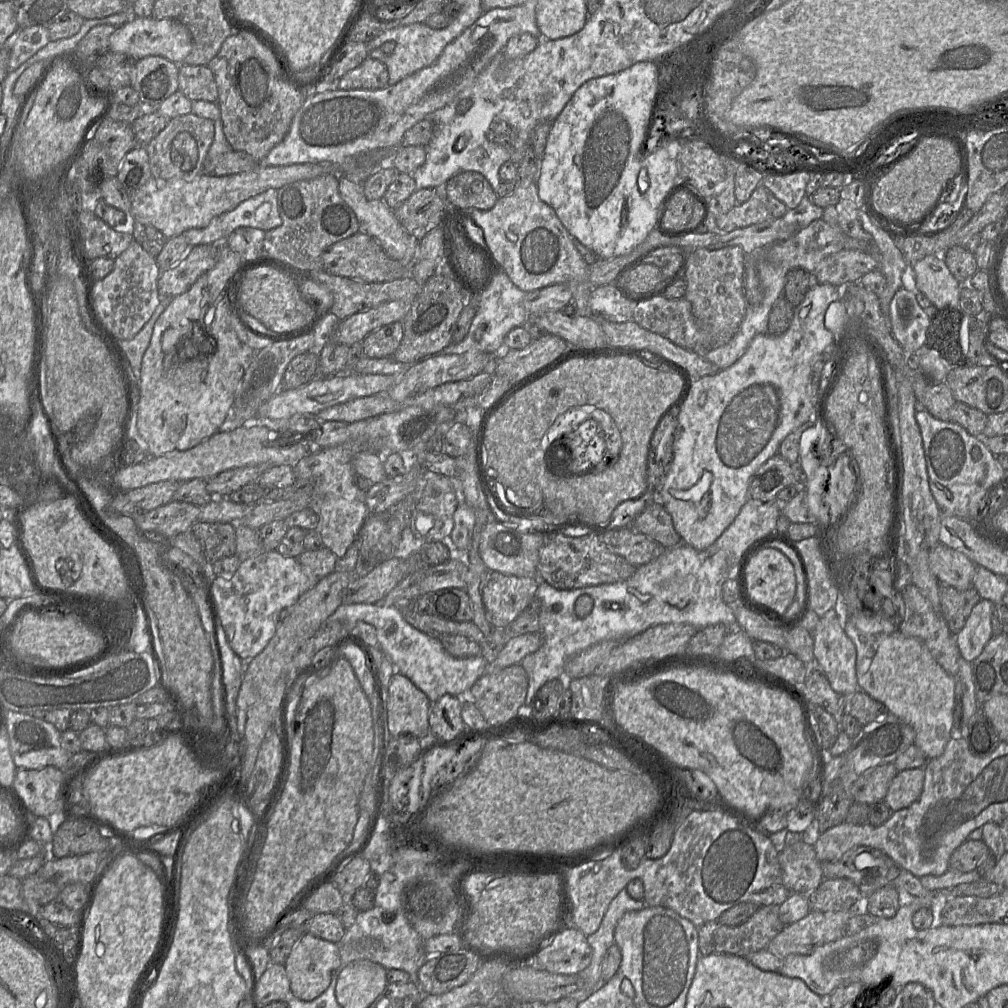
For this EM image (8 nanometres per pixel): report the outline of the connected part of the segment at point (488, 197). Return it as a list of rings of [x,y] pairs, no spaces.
[[[475,171],[454,175],[442,187],[446,203],[465,209],[490,210],[497,202],[497,194],[486,178]]]

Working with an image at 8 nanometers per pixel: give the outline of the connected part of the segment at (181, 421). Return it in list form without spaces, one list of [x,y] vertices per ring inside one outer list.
[[[224,242],[218,244],[218,249],[219,257],[215,266],[199,277],[186,292],[169,299],[166,309],[154,325],[149,345],[142,358],[138,381],[137,431],[148,445],[151,457],[159,457],[175,450],[189,450],[219,432],[233,405],[235,390],[244,374],[241,365],[242,344],[248,345],[254,351],[270,344],[268,339],[247,331],[230,313],[224,290],[243,260]]]

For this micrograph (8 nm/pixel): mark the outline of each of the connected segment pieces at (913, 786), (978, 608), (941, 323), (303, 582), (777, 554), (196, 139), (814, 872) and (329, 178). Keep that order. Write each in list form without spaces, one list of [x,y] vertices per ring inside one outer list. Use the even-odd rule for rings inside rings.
[[[924,768],[907,769],[896,774],[883,800],[891,812],[907,808],[919,799],[924,775]]]
[[[980,599],[956,636],[960,655],[970,663],[982,653],[992,638],[991,618],[994,607],[995,604],[991,601]]]
[[[937,309],[935,315],[931,316],[931,324],[926,331],[924,346],[938,350],[952,366],[965,365],[964,355],[959,343],[959,330],[961,321],[954,319],[952,315],[963,312],[957,309]],[[945,316],[950,316],[945,318]]]
[[[263,550],[242,560],[230,579],[215,576],[213,601],[233,651],[246,661],[256,657],[274,636],[279,620],[309,588],[309,578],[298,559],[283,556],[278,550]]]
[[[765,547],[746,567],[749,596],[765,607],[791,618],[786,611],[796,596],[796,576],[791,559],[777,548]]]
[[[193,112],[172,118],[146,146],[152,177],[161,183],[169,180],[193,180],[203,173],[204,160],[214,138],[214,121]]]
[[[804,842],[787,845],[779,853],[779,865],[783,883],[791,894],[808,896],[824,880],[813,846]]]
[[[321,175],[296,181],[277,190],[277,206],[282,224],[269,230],[260,257],[299,272],[321,268],[321,255],[328,246],[360,231],[352,209],[339,194],[339,175]]]

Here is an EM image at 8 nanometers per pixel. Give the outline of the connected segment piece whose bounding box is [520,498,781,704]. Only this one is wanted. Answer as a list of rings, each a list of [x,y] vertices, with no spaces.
[[[749,498],[733,522],[711,546],[704,550],[696,550],[681,543],[677,547],[663,550],[654,561],[637,567],[633,576],[626,581],[570,590],[557,589],[545,581],[540,581],[536,599],[541,604],[539,633],[543,638],[543,644],[520,663],[528,677],[525,704],[531,704],[536,692],[545,683],[563,678],[565,664],[571,657],[599,642],[626,641],[652,626],[669,623],[690,624],[698,630],[710,625],[724,624],[729,632],[738,630],[734,606],[728,605],[722,599],[722,585],[728,577],[733,577],[727,573],[733,575],[739,558],[744,560],[756,547],[777,535],[776,523],[780,515],[781,504],[777,500],[762,502]]]

